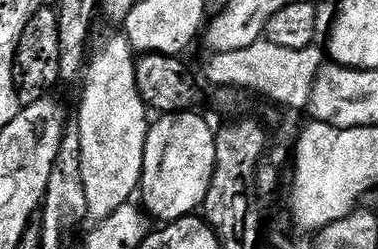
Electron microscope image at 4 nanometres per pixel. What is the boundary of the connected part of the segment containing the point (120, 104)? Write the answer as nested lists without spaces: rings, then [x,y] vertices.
[[[125,36],[109,38],[100,53],[93,53],[85,65],[87,78],[83,81],[83,98],[79,101],[77,144],[87,200],[86,212],[100,219],[125,204],[132,196],[131,189],[140,188],[149,107],[137,91],[137,61]]]

